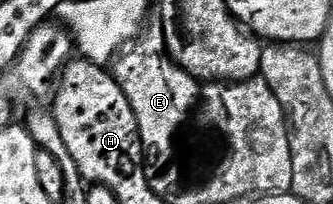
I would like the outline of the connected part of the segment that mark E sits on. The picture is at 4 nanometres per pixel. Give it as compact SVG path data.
M157 23L148 24L135 38L130 49L131 53L124 52L114 62L115 82L121 87L121 91L125 91L125 99L129 99L133 115L137 115L139 138L143 144L146 164L156 167L167 158L171 133L174 133L179 121L183 120L184 110L191 105L195 92L201 85L183 69L173 77L167 77L167 81L165 77L161 81L161 77L157 75Z

